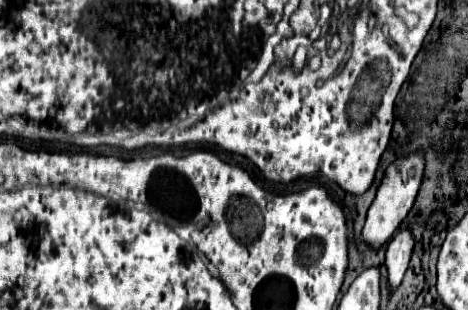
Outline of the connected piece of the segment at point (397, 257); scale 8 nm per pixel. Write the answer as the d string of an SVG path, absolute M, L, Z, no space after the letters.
M402 229L392 237L392 241L386 249L386 267L388 267L390 289L400 285L400 281L408 269L410 257L412 257L412 247L414 247L414 235L410 229Z

